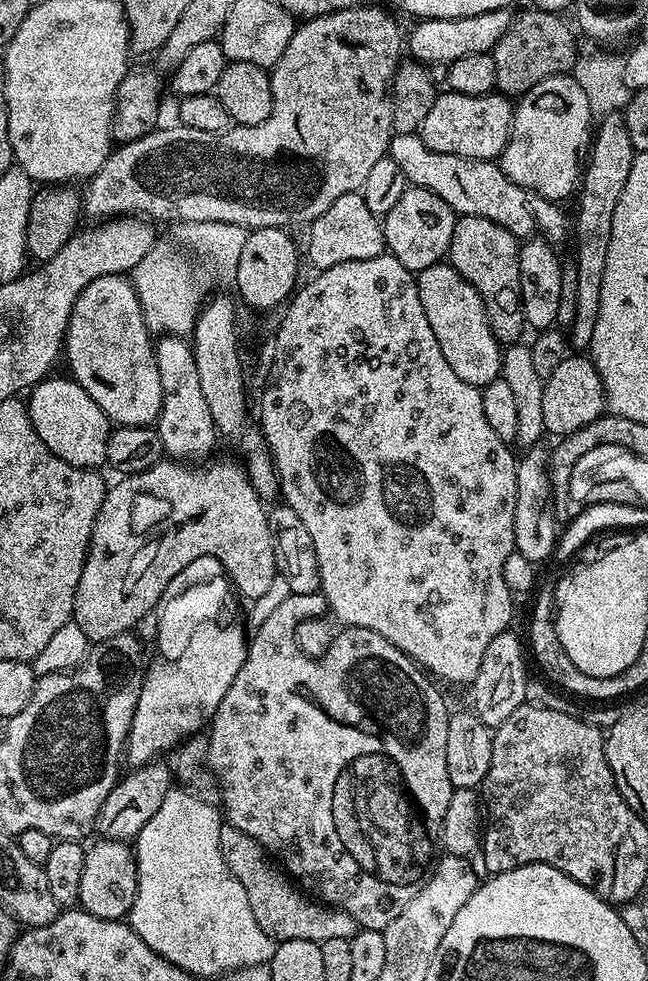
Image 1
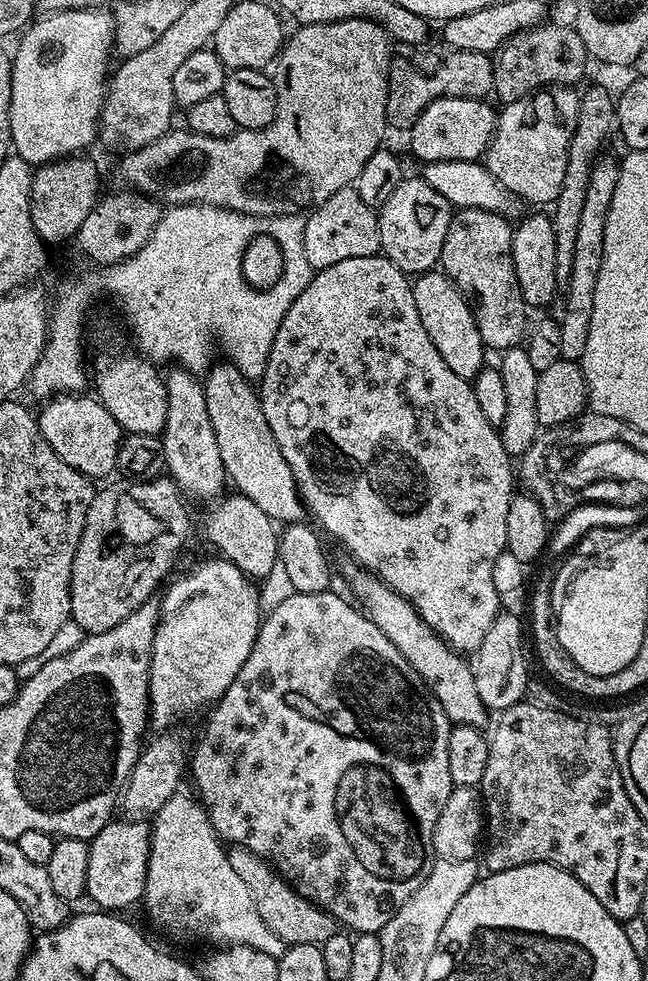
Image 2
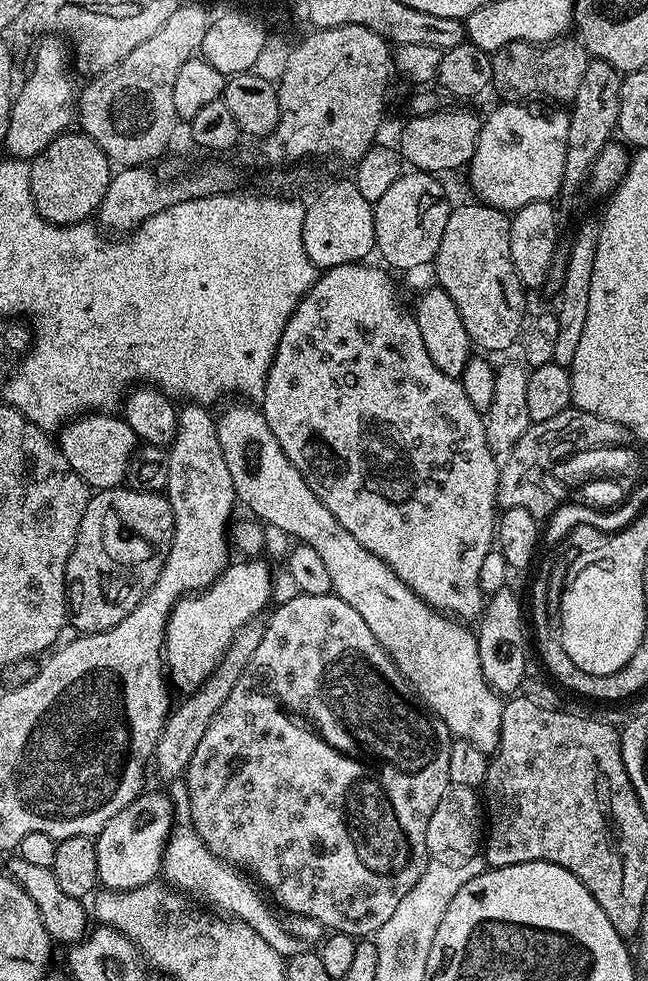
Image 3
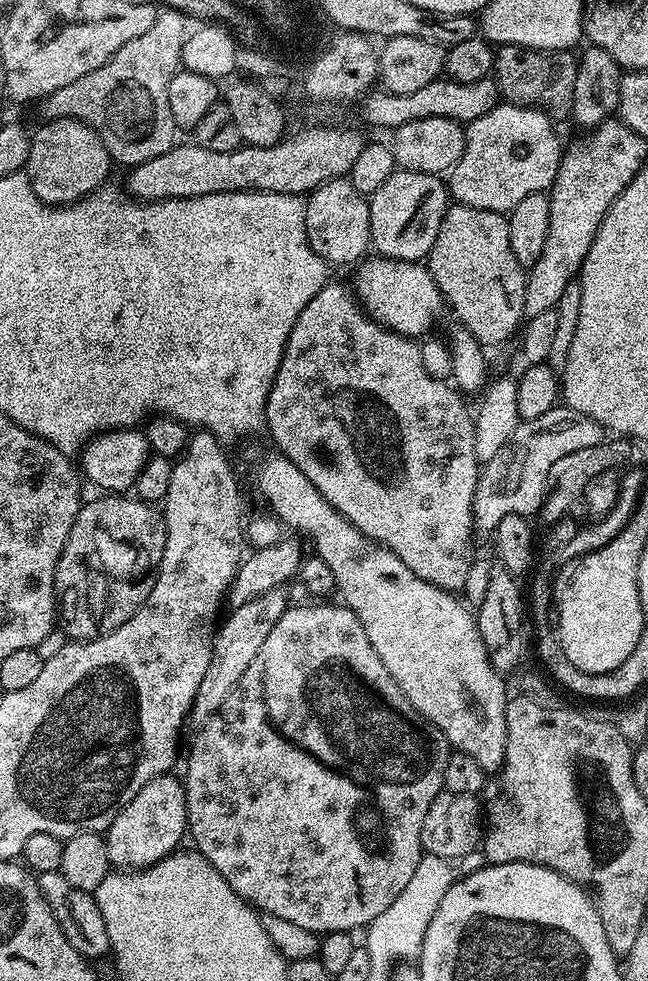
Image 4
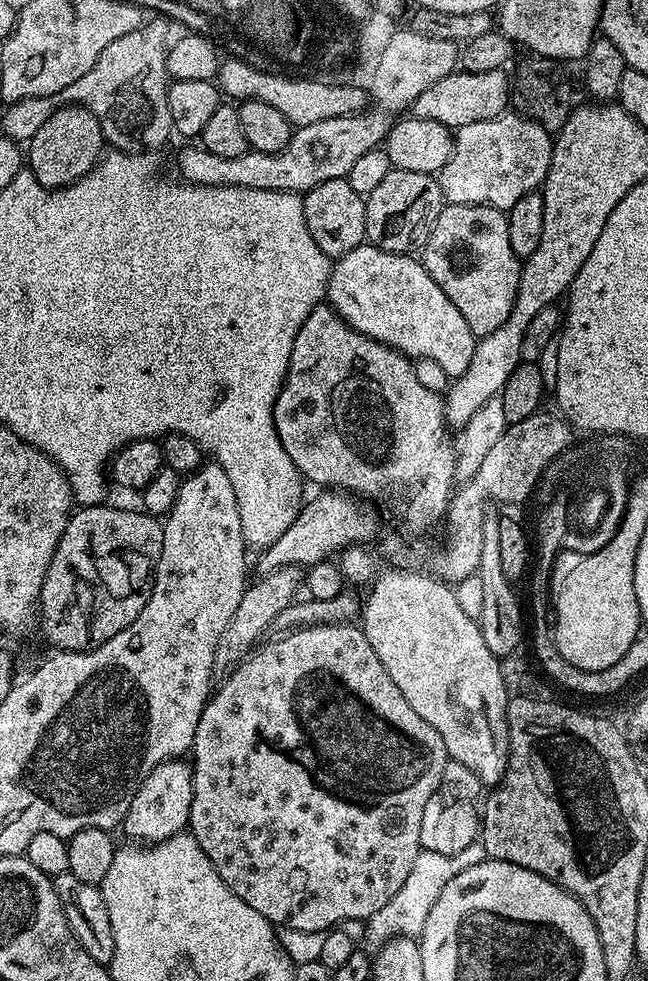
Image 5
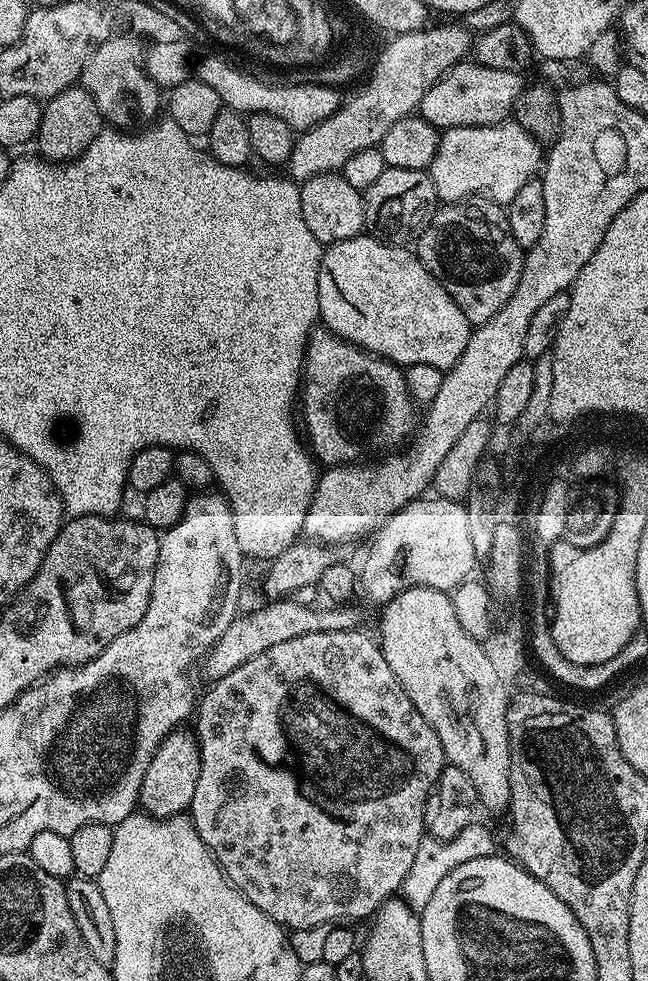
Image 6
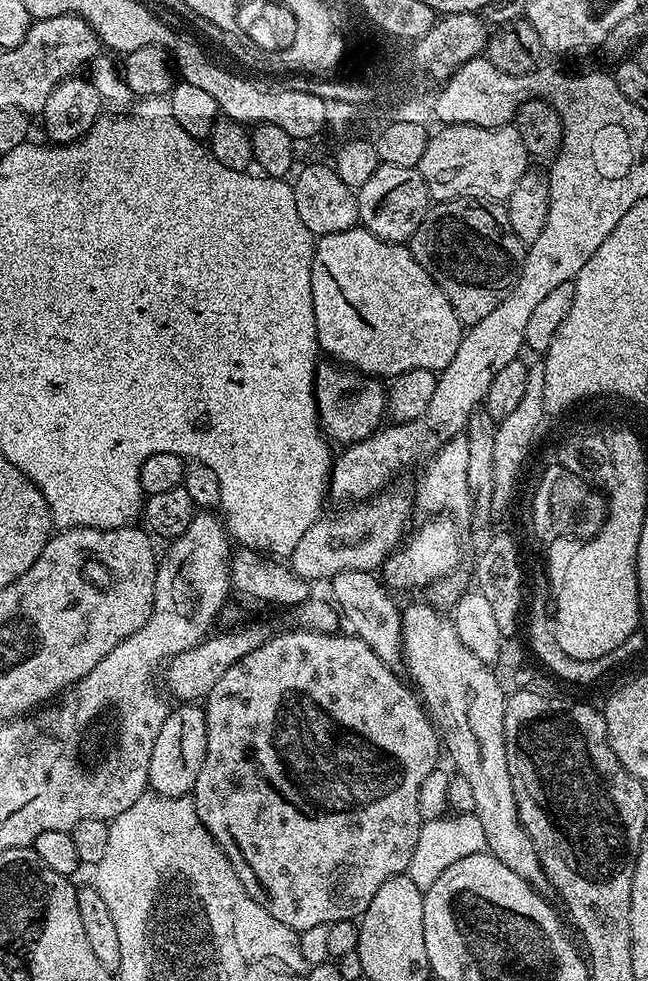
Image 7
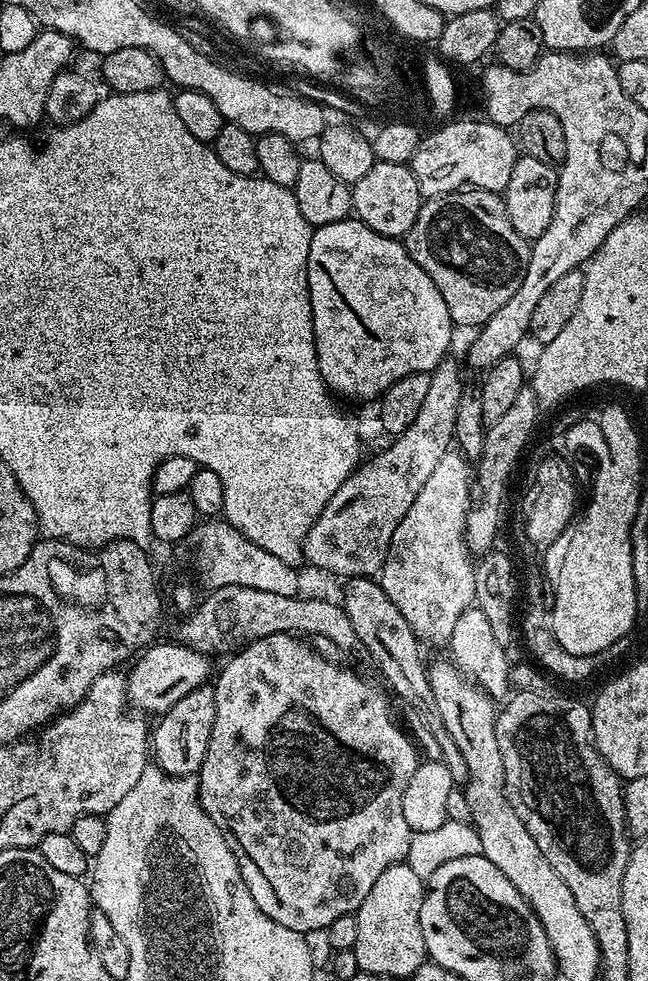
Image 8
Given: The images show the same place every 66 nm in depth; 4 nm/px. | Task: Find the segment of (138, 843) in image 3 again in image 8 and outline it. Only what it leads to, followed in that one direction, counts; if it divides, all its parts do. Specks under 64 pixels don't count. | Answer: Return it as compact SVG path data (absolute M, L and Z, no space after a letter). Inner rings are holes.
M203 686L186 694L180 701L170 708L168 712L159 717L160 720L150 732L150 752L155 763L167 776L177 778L192 778L197 775L206 758L206 746L210 746L210 730L214 726L214 694L212 688Z

